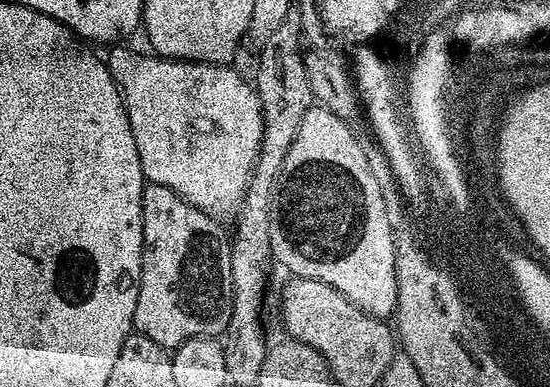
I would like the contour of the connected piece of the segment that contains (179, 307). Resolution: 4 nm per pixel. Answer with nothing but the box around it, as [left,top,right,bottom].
[133,183,234,349]

